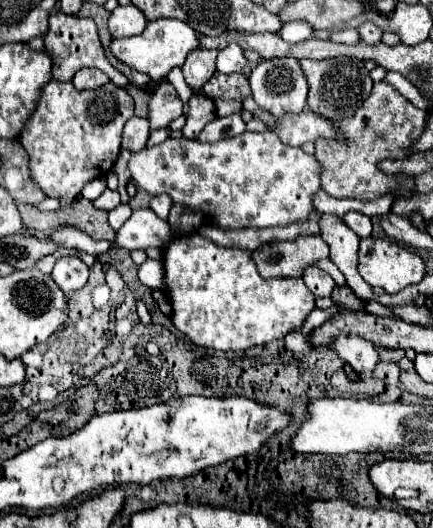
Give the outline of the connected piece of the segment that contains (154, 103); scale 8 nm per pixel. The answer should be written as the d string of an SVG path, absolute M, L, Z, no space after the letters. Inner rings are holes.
M161 81L151 95L149 101L149 121L151 121L151 131L169 127L173 119L183 115L183 103L171 83Z

